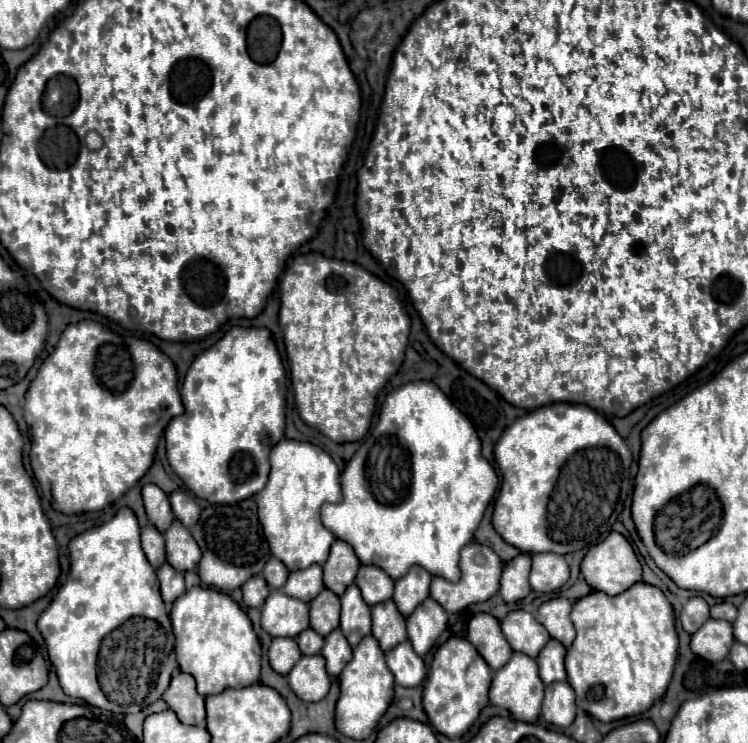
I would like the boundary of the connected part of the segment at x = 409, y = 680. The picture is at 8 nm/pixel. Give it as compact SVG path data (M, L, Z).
M409 640L401 642L399 646L395 646L393 650L389 650L385 654L387 658L387 666L395 676L395 682L399 686L419 686L427 674L425 662L421 660L421 656L415 654L413 646Z

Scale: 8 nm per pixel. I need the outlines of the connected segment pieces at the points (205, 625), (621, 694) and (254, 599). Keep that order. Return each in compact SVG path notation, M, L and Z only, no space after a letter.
M193 586L171 608L175 654L179 668L197 680L201 696L221 694L227 688L245 688L259 682L261 644L249 616L229 596L215 588Z
M637 582L617 596L607 596L605 592L593 590L573 604L571 622L577 630L577 636L567 648L565 668L567 682L573 686L577 694L577 706L581 710L601 722L611 722L641 714L649 710L655 700L663 698L673 678L673 668L677 660L677 632L673 608L657 586Z
M257 574L257 578L249 578L249 582L241 586L241 590L243 590L243 602L253 608L261 608L265 598L269 596L269 586L261 574Z

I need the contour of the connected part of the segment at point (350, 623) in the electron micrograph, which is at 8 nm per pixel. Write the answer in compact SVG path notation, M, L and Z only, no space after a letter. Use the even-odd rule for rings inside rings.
M351 584L341 596L341 632L351 646L371 634L371 608L363 600L357 584Z

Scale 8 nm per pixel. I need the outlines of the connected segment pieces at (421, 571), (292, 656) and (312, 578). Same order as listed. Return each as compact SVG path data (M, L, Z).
M411 566L403 578L395 580L393 600L403 616L409 616L429 596L429 584L431 574L421 566Z
M273 638L271 646L269 646L271 668L279 674L287 674L301 656L303 654L301 654L295 638Z
M313 564L305 570L291 572L283 586L283 592L293 598L299 598L303 602L311 602L323 588L325 588L323 586L323 570L319 564Z

